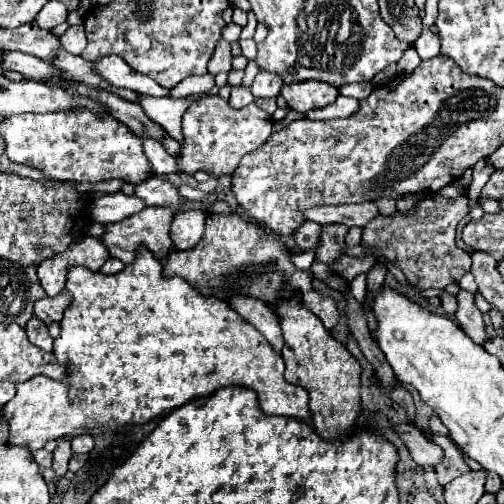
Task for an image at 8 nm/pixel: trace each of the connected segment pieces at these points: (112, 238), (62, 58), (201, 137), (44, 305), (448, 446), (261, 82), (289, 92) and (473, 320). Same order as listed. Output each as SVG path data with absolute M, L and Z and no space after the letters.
M144 207L140 213L124 219L120 223L106 225L106 235L102 237L102 241L106 243L110 255L116 259L122 259L122 263L126 263L126 265L136 259L140 245L144 245L148 251L152 251L152 255L156 259L166 259L166 255L172 249L172 239L170 239L172 217L174 217L174 213L168 207Z
M58 51L56 59L52 61L52 67L56 71L60 71L60 75L64 79L84 83L88 89L108 91L108 93L114 93L114 95L130 101L130 103L140 103L140 93L128 91L128 89L118 89L118 87L112 87L110 83L104 83L104 79L100 79L100 75L96 75L96 71L92 71L92 63L82 59L80 55L72 55L68 51Z
M220 95L204 97L190 105L182 117L184 143L182 155L176 157L176 163L180 165L182 173L188 175L194 175L196 171L206 171L212 177L232 175L246 153L266 143L266 139L272 133L272 125L272 117L266 111L262 111L256 103L250 103L248 107L236 111Z
M68 291L62 293L60 297L44 297L44 299L36 301L36 305L34 305L34 315L36 315L40 321L44 321L46 325L50 325L50 323L54 323L54 321L60 323L64 311L66 311L68 305L70 305L70 301L72 301L72 295L68 295Z
M432 435L432 441L436 445L440 445L444 449L444 459L440 465L436 465L436 475L438 475L438 483L446 485L450 483L456 475L464 475L470 471L470 467L464 461L464 453L452 443L452 439L448 435Z
M260 71L254 79L254 85L252 85L252 95L256 99L266 99L266 97L278 97L280 95L280 87L282 87L282 79L274 73L266 73L266 71Z
M304 81L282 87L282 97L286 99L290 109L298 113L308 113L312 109L322 109L334 103L338 97L338 89L320 81Z
M462 291L456 295L458 299L458 309L456 309L456 319L462 323L464 333L474 341L474 343L484 343L486 331L484 331L484 321L482 313L474 305L474 295L470 291Z

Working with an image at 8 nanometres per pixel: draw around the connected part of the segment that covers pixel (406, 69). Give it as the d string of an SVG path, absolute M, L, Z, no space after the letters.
M412 47L412 49L408 49L406 53L404 53L404 57L398 61L398 69L400 69L400 73L412 73L418 65L420 65L420 57L418 57L418 53L416 53L416 49Z

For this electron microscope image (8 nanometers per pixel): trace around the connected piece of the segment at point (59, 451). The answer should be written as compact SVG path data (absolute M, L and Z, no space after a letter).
M62 439L58 441L58 447L54 449L52 453L52 469L58 473L58 475L64 475L68 471L68 461L72 457L72 449L70 449L70 441Z

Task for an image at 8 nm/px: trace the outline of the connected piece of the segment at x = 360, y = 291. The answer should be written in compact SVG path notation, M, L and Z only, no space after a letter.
M358 275L350 283L350 291L360 304L364 303L366 297L366 277L367 275Z

